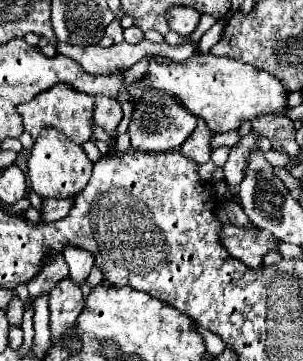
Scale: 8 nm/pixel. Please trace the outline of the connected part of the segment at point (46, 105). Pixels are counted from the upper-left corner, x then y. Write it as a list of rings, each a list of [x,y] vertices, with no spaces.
[[[58,83],[58,85],[42,91],[42,93],[38,93],[32,101],[16,105],[16,111],[22,115],[24,129],[32,135],[32,139],[38,137],[38,131],[44,125],[52,125],[52,127],[64,131],[64,135],[78,145],[86,143],[92,137],[92,129],[90,129],[92,109],[94,109],[94,97],[74,89],[70,83]]]

